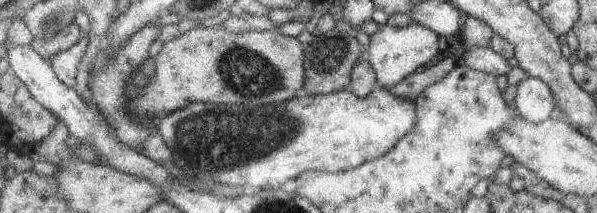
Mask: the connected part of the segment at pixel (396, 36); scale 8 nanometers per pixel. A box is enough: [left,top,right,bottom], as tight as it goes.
[366,23,439,89]

